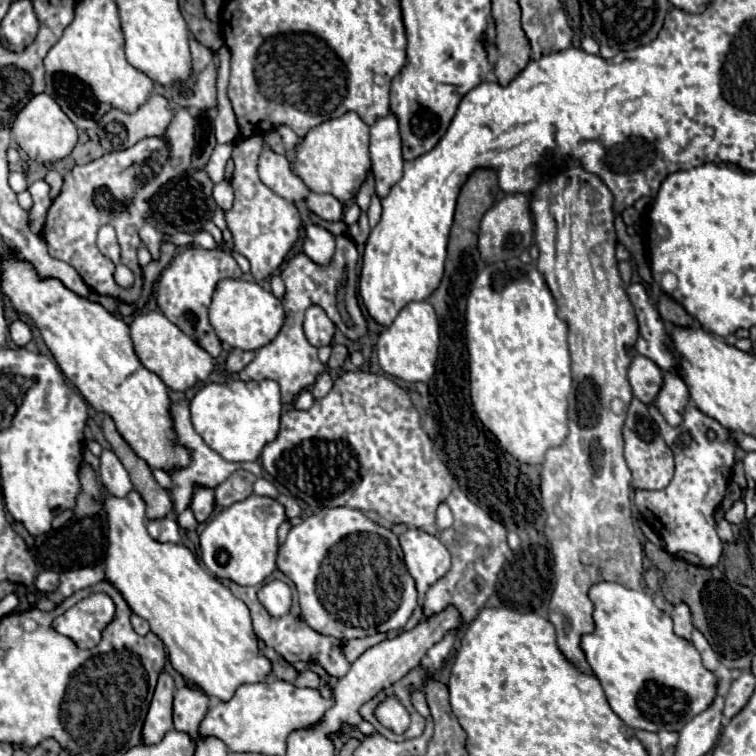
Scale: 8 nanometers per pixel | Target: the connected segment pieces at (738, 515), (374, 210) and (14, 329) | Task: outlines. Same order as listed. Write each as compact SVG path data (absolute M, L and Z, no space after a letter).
M739 500L737 504L733 504L733 508L729 512L725 512L725 520L729 524L737 524L743 526L745 524L745 504Z
M377 196L371 198L371 206L367 210L367 216L369 216L369 226L375 228L375 224L379 222L379 216L381 216L381 200Z
M15 320L15 322L11 324L11 340L13 340L17 346L25 346L31 338L33 338L31 328L29 328L25 322Z

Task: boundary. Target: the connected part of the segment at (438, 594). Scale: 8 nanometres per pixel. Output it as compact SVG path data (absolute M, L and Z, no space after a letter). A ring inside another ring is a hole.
M455 488L451 492L451 496L447 498L447 504L453 512L455 524L451 528L443 530L439 540L443 540L443 544L447 544L447 550L453 556L453 564L451 564L451 570L447 572L447 576L443 576L443 580L437 580L427 590L421 622L443 612L443 608L447 608L447 606L455 606L459 610L461 628L463 628L477 616L477 612L485 606L489 596L495 592L497 576L503 568L503 562L507 562L513 554L507 544L505 526L501 522L493 520L491 516L487 516L487 512L481 510L477 504L473 504L463 494L461 488Z

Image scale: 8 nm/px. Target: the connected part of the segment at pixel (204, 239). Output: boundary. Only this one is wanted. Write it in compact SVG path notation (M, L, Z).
M198 232L194 236L194 245L201 246L201 248L211 250L216 247L216 242L211 234L207 232Z

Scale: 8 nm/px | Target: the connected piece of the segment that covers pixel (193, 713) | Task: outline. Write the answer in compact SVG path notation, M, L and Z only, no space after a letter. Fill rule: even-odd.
M185 684L183 688L179 688L175 692L175 700L173 700L175 730L187 732L195 738L199 722L207 714L209 700L211 698L201 688L197 688L193 684Z

